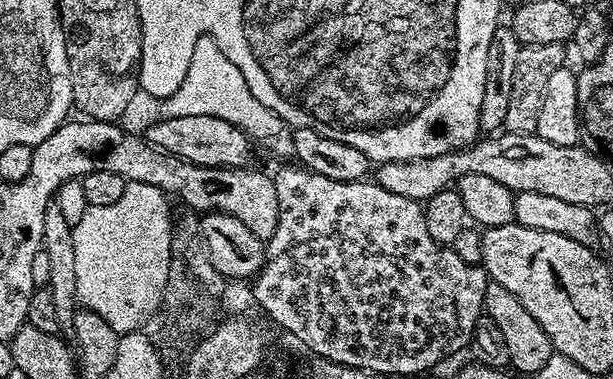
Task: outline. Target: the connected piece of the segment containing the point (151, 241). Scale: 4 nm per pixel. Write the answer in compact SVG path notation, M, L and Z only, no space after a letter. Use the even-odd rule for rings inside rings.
M129 182L125 188L125 192L121 195L121 200L117 200L117 204L109 204L108 206L88 206L85 216L81 216L81 220L71 231L73 236L73 260L77 264L77 302L80 307L94 310L96 306L153 306L157 311L164 305L163 290L166 288L166 280L169 276L170 268L170 232L172 220L172 207L169 205L168 195L164 194L162 198L162 190L154 188L147 190L149 184L144 182Z

